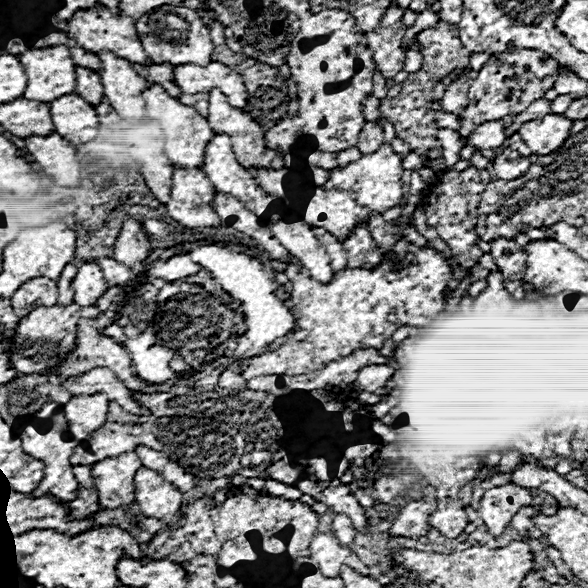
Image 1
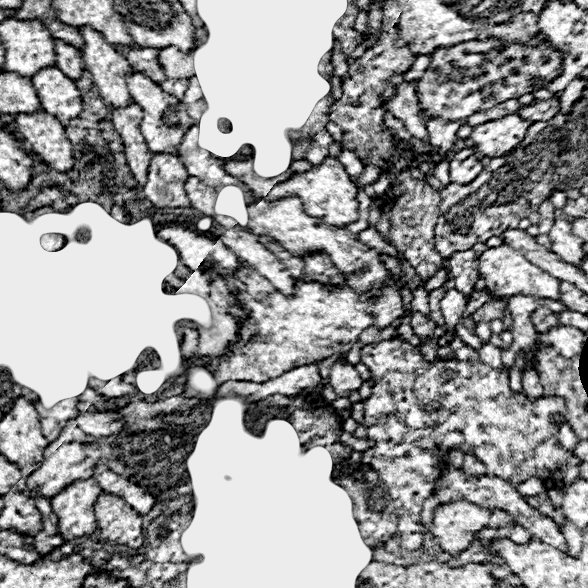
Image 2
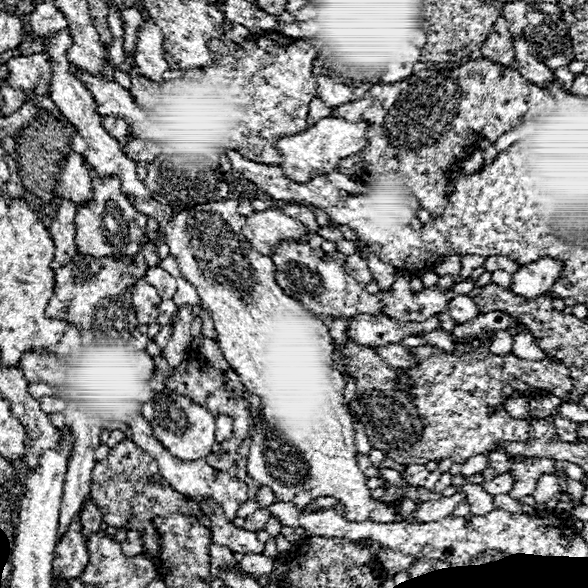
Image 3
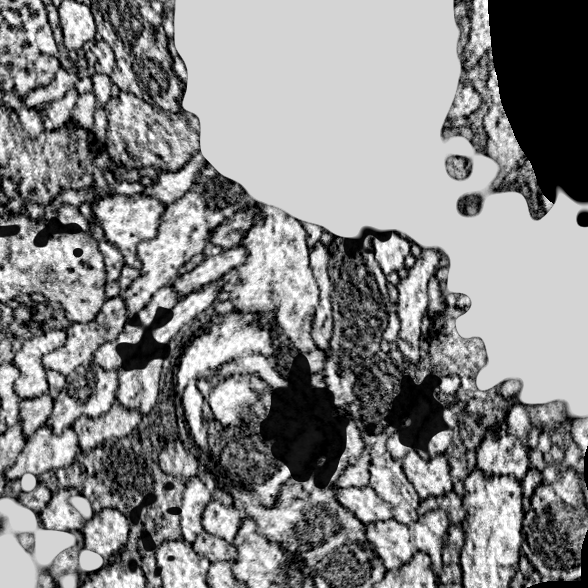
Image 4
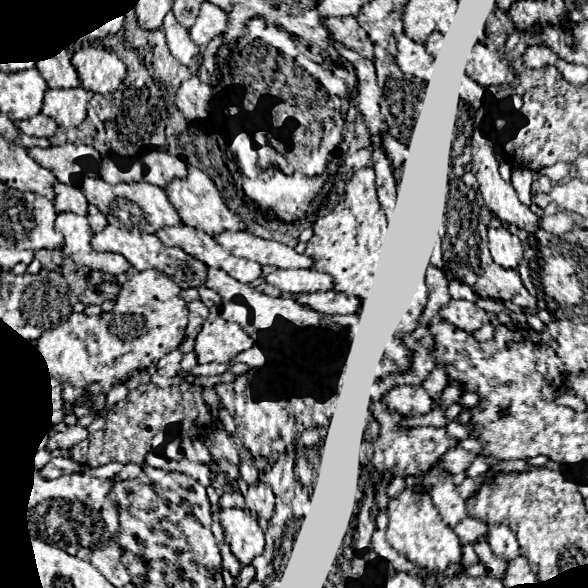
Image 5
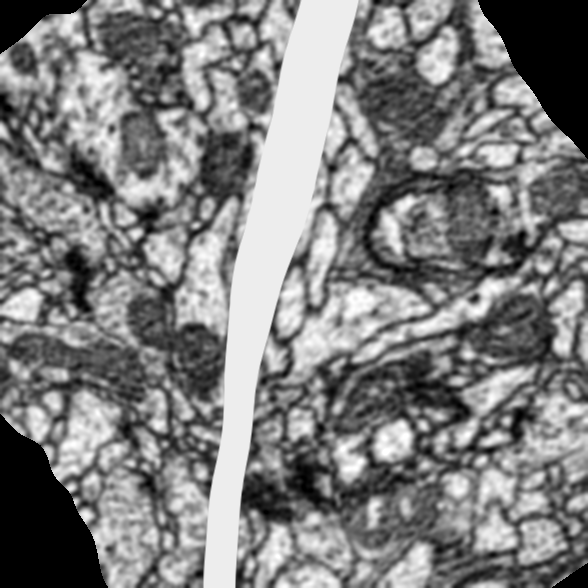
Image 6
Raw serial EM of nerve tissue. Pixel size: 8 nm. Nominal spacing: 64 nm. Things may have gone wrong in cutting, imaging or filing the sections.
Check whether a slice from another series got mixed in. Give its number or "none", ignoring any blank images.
3

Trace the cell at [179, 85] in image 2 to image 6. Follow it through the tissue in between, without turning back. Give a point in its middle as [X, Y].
[236, 65]

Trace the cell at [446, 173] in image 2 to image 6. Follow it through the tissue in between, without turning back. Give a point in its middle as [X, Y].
[62, 208]

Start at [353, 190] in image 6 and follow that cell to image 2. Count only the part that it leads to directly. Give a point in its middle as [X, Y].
[164, 186]

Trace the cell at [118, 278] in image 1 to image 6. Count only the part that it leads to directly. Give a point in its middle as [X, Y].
[484, 123]

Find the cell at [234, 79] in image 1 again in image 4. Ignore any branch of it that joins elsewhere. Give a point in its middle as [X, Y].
[33, 381]

